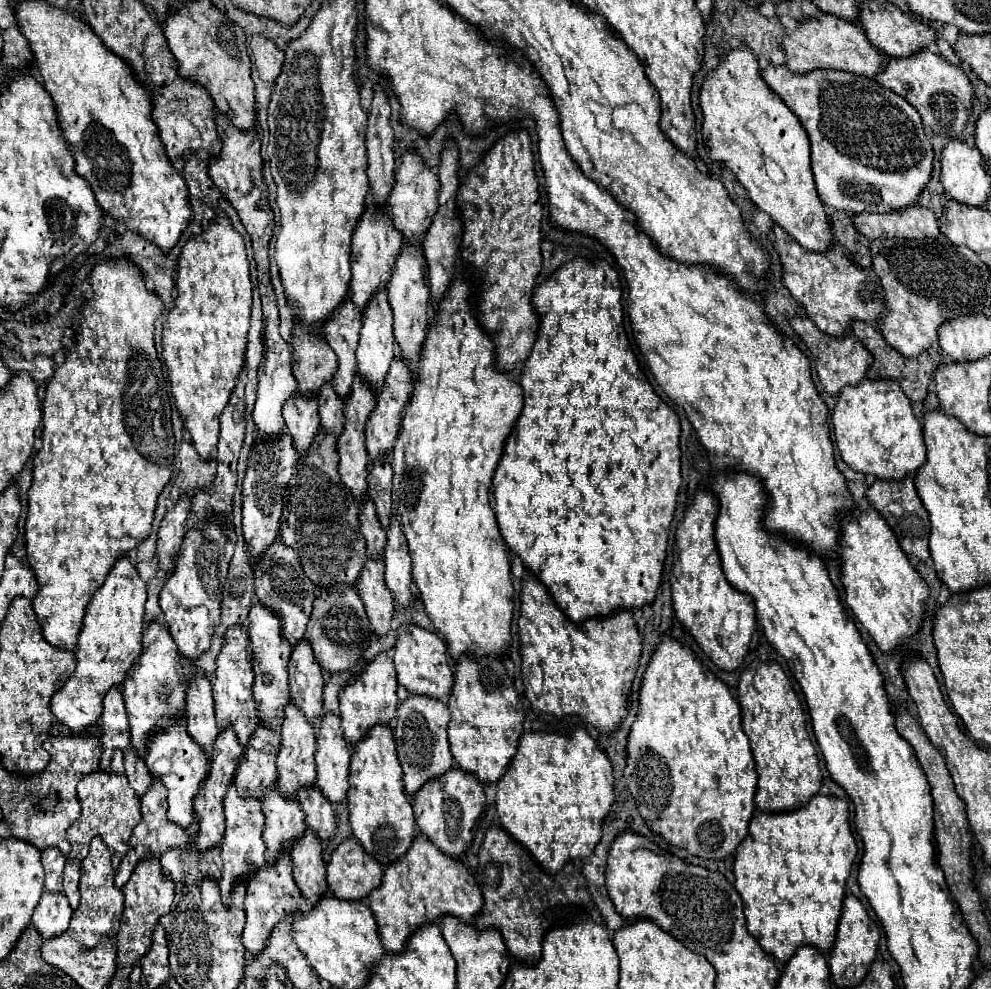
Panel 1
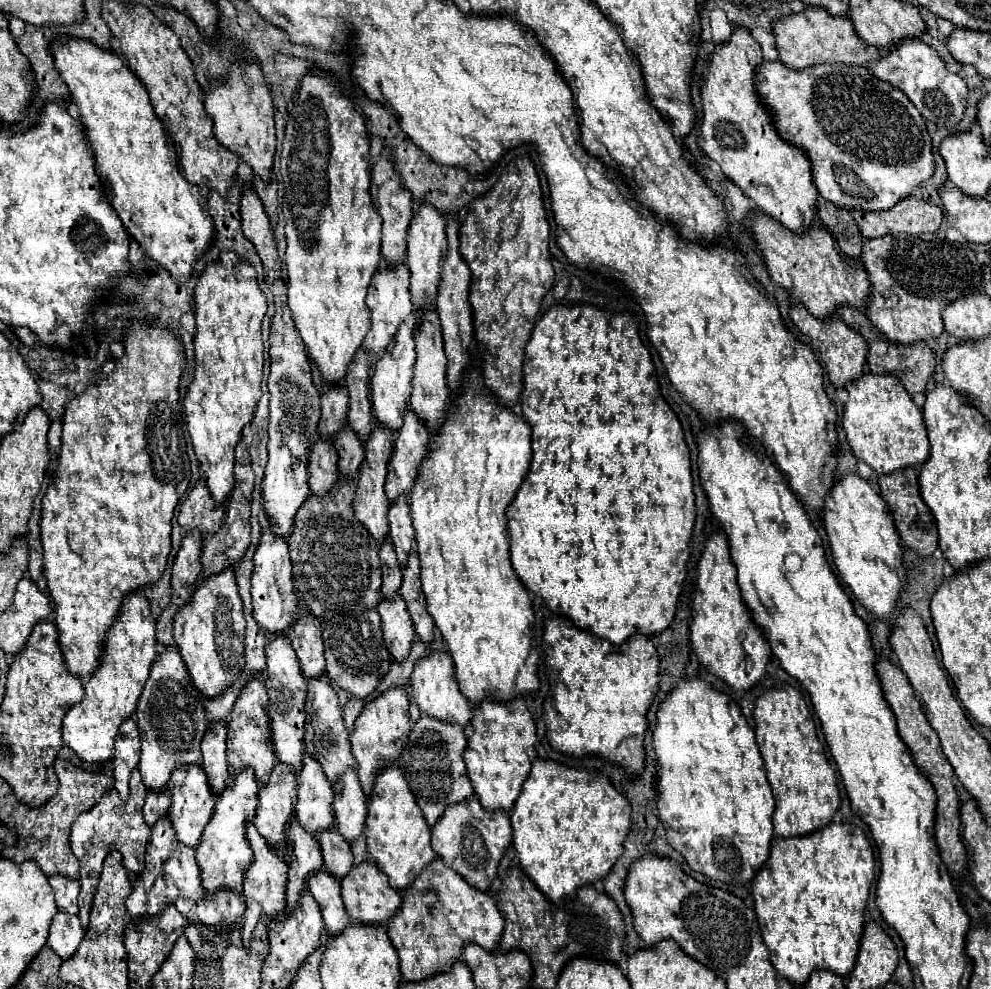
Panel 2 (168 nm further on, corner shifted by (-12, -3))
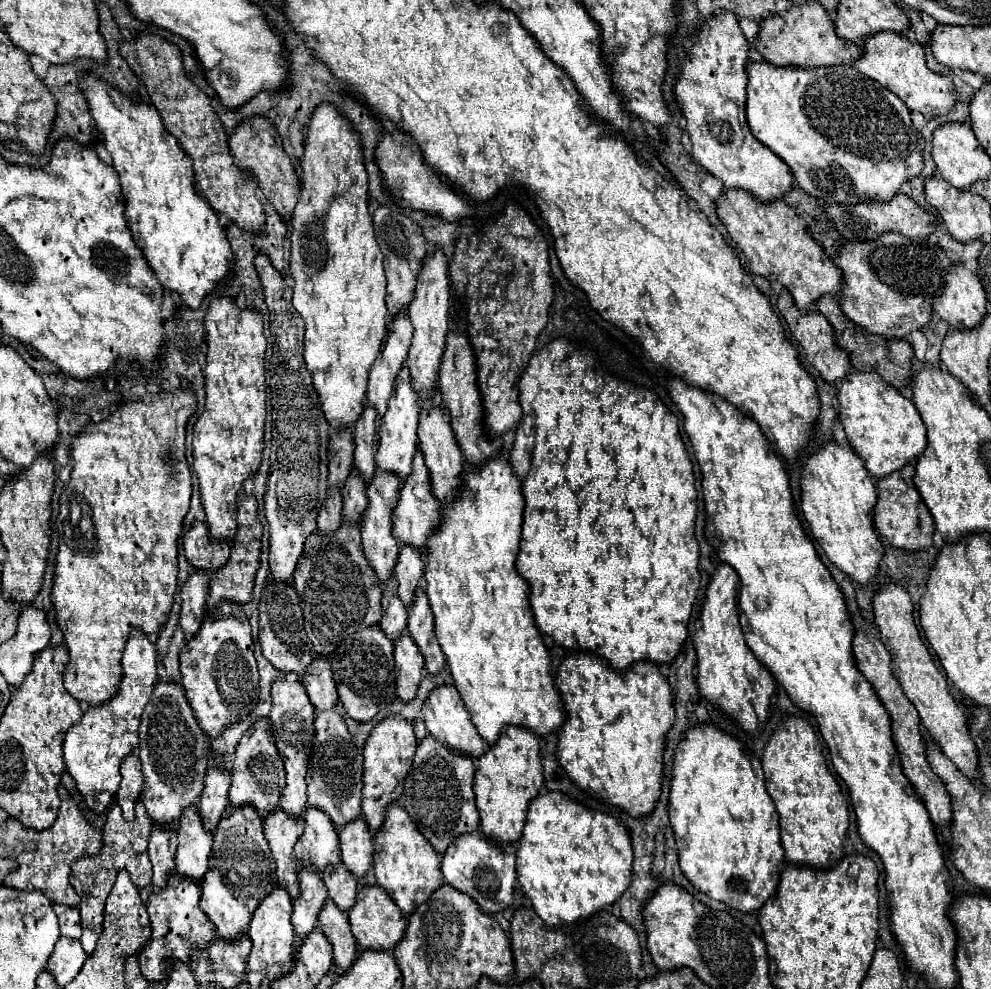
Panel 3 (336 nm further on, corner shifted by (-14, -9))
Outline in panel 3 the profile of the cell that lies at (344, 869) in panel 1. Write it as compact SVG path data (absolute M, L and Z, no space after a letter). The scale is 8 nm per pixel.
M364 885L356 895L356 905L348 911L350 927L356 937L360 949L378 949L388 951L394 949L394 943L402 939L406 929L406 917L402 915L400 907L390 899L390 895L380 885Z

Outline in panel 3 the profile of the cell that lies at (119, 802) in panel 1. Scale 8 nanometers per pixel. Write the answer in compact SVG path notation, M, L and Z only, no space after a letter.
M136 801L136 817L134 821L126 821L118 804L114 804L107 814L104 825L104 847L98 855L86 855L76 859L71 866L72 885L82 893L80 901L80 925L82 925L82 937L80 943L84 951L90 955L96 947L98 935L102 931L102 915L104 915L104 901L112 889L112 883L120 869L126 869L138 887L146 887L152 881L152 867L148 859L148 831L152 831L152 819L148 817L144 803Z

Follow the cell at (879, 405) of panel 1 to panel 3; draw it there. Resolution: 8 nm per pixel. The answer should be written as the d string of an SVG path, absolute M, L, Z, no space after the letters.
M850 371L842 379L838 403L838 415L844 425L846 437L856 455L864 459L864 465L872 475L886 477L924 453L926 427L918 415L918 409L880 375Z

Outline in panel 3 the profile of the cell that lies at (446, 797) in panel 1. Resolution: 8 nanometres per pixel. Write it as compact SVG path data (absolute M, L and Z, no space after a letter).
M464 833L442 853L442 875L458 891L470 895L488 915L512 905L516 885L516 857L506 855L500 843L478 833Z

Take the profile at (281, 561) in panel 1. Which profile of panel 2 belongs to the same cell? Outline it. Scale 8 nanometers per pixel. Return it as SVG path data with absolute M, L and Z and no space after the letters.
M300 611L298 621L288 631L288 639L292 641L292 647L300 661L302 675L306 679L322 677L326 673L326 661L322 647L322 627L318 619L308 611Z

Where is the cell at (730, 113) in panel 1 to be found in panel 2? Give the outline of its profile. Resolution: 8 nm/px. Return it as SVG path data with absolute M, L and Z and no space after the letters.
M734 27L726 43L716 43L700 89L700 149L716 161L724 175L764 213L782 221L784 227L802 233L814 221L818 191L812 183L808 157L804 157L798 147L790 147L790 143L780 139L770 113L756 95L754 71L760 63L760 45L746 27Z

